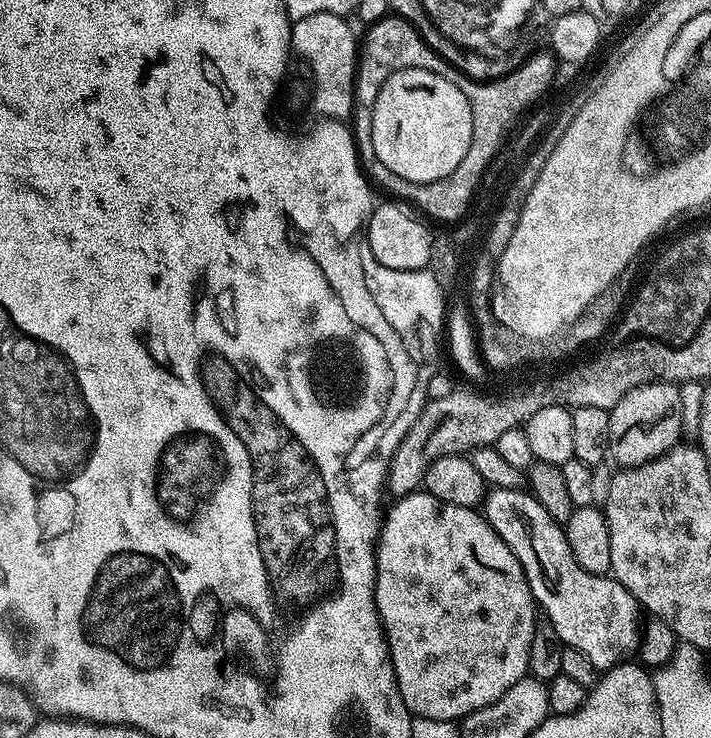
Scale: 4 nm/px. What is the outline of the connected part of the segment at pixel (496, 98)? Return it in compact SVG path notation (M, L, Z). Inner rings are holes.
M386 15L381 20L367 25L365 32L368 33L362 36L358 44L356 89L352 95L354 115L350 120L352 131L360 128L360 141L356 143L356 155L364 152L364 156L360 160L368 160L368 167L366 168L372 168L371 179L377 185L380 183L382 187L389 188L396 195L393 197L399 198L409 205L417 204L421 208L419 211L429 221L463 221L467 217L464 215L467 214L468 207L472 204L472 195L475 194L476 190L478 192L484 179L484 173L493 165L505 143L504 135L507 134L508 127L520 115L523 117L551 88L558 63L555 55L548 50L539 50L509 70L505 76L500 76L496 80L471 80L469 76L462 74L454 66L446 63L420 37L416 27L409 20L403 20L401 16ZM403 68L425 68L442 78L446 78L446 82L454 82L454 86L458 86L458 90L462 90L462 94L466 94L466 98L470 102L470 114L472 115L470 150L466 150L466 158L462 158L462 162L458 162L458 170L454 170L438 182L419 184L418 182L410 182L406 178L398 178L398 174L386 170L386 166L380 168L382 162L376 164L378 158L372 160L374 148L368 148L368 116L364 116L364 112L372 111L374 102L380 93L380 87L384 85L386 78L390 78L390 74Z

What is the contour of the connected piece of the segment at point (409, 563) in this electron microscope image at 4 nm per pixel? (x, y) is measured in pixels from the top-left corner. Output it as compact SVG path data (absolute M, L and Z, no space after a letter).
M417 490L408 496L399 497L392 509L387 509L382 520L380 538L376 545L376 608L380 611L380 621L384 625L384 634L388 637L388 652L392 656L394 674L398 682L398 690L402 694L402 702L406 702L413 717L434 718L459 722L474 710L482 710L482 706L490 706L490 702L498 702L514 682L529 675L530 646L534 638L534 630L538 619L538 605L532 598L526 574L514 558L514 550L502 542L487 519L477 509L466 506L450 506L429 492Z

